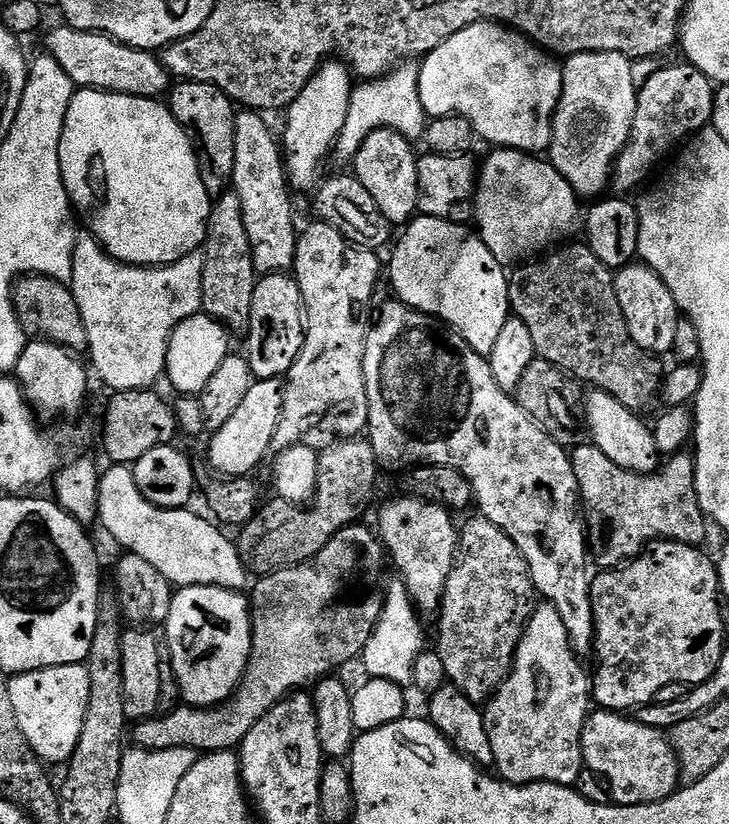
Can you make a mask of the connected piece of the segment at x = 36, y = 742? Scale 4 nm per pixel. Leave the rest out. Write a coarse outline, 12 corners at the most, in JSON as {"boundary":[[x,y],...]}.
{"boundary":[[84,664],[13,675],[26,742],[49,765],[72,759],[84,721]]}

